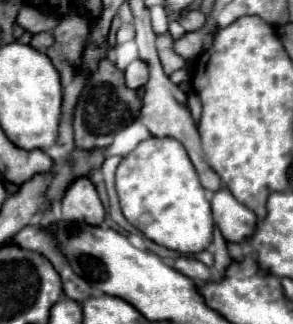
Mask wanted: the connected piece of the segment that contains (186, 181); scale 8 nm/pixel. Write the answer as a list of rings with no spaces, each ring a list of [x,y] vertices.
[[[155,138],[143,140],[129,156],[125,156],[117,168],[117,194],[121,200],[123,216],[141,230],[149,240],[179,254],[203,252],[213,240],[213,216],[211,204],[205,198],[205,188],[199,182],[195,166],[191,164],[187,150],[175,138]]]

